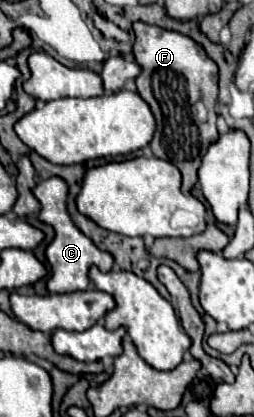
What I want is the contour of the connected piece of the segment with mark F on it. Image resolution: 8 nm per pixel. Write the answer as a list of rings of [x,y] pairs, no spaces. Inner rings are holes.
[[[135,21],[133,31],[135,31],[133,55],[137,65],[141,67],[141,75],[135,79],[137,93],[151,107],[157,121],[157,129],[149,147],[155,157],[171,161],[181,171],[183,175],[181,191],[189,193],[197,181],[201,157],[207,153],[207,147],[213,141],[217,141],[219,135],[215,127],[217,115],[213,111],[213,105],[217,101],[217,79],[219,79],[217,65],[205,53],[205,49],[201,49],[201,45],[197,45],[191,37],[185,37],[183,33],[173,33],[143,21]],[[201,97],[209,99],[213,97],[211,99],[213,103],[207,103],[209,119],[205,123],[193,117],[193,105],[195,101],[203,101]]]

